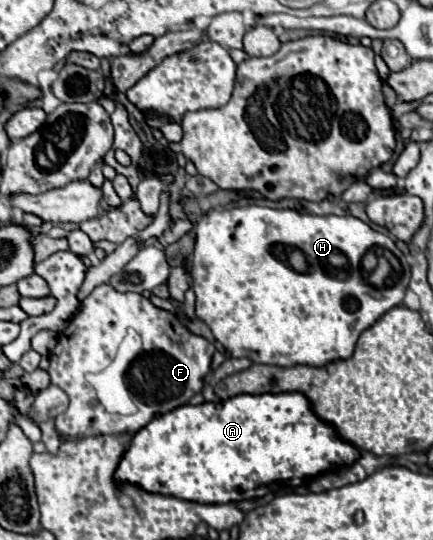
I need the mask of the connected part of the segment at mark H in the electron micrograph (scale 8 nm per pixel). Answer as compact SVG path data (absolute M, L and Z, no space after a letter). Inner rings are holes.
M246 205L246 207L232 207L224 209L218 207L214 211L208 211L204 217L196 223L196 249L192 259L192 281L194 281L194 293L196 293L196 315L210 327L214 337L230 351L232 357L250 357L252 363L268 363L278 367L292 367L292 365L314 365L322 367L334 359L346 359L354 353L356 341L364 329L374 325L388 309L402 303L408 283L410 283L410 265L406 261L406 255L396 247L396 241L390 235L384 235L380 231L374 231L368 223L352 217L352 215L312 215L312 213L298 213L290 209L270 209L270 207L258 207L258 205ZM370 249L390 249L398 257L398 267L390 271L390 277L386 279L384 287L370 285L362 275L362 257Z

